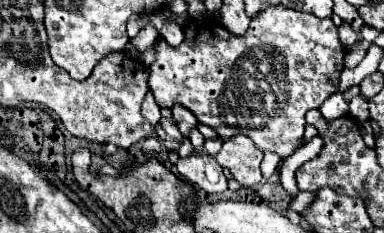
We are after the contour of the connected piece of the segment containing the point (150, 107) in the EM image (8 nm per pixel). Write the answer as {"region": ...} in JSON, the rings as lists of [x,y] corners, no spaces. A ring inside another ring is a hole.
{"region":[[[148,92],[146,94],[146,98],[144,98],[144,102],[142,102],[142,116],[152,124],[152,126],[158,126],[160,124],[160,106],[154,102],[154,98],[152,98],[152,94]]]}

